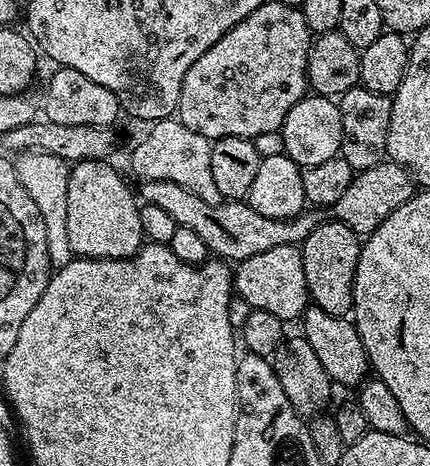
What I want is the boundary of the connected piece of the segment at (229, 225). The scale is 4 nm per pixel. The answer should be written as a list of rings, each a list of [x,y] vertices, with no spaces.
[[[145,180],[139,185],[138,196],[150,206],[158,206],[158,210],[166,210],[170,218],[174,218],[177,226],[186,230],[194,230],[202,242],[206,242],[209,253],[225,262],[239,262],[246,258],[254,258],[254,254],[262,254],[273,246],[294,244],[303,245],[304,239],[321,223],[319,211],[305,210],[292,220],[282,218],[266,218],[266,214],[258,214],[246,202],[230,200],[219,204],[207,204],[190,190],[178,186],[178,182],[165,180]]]

